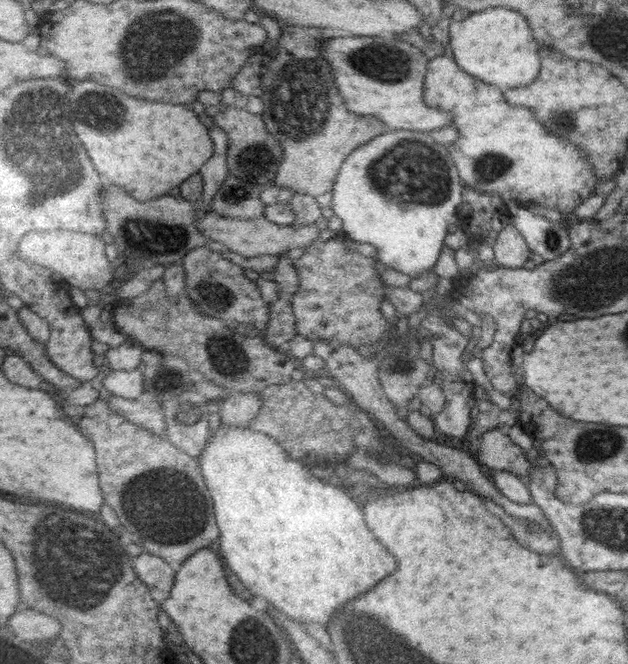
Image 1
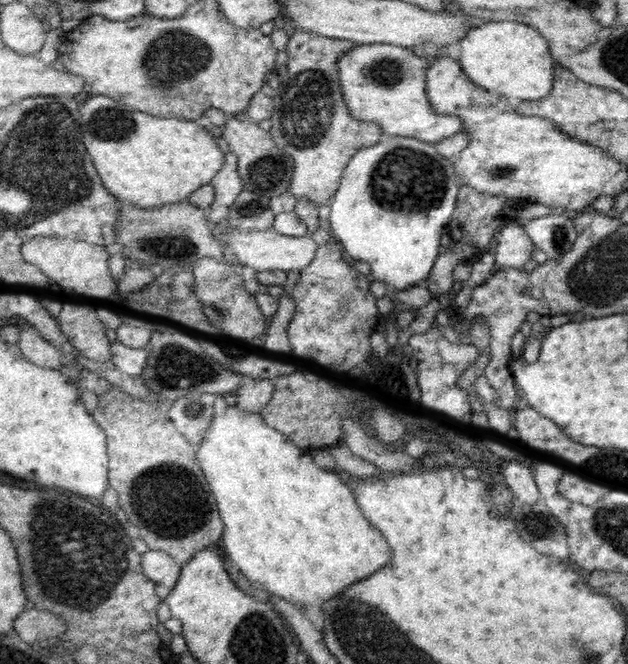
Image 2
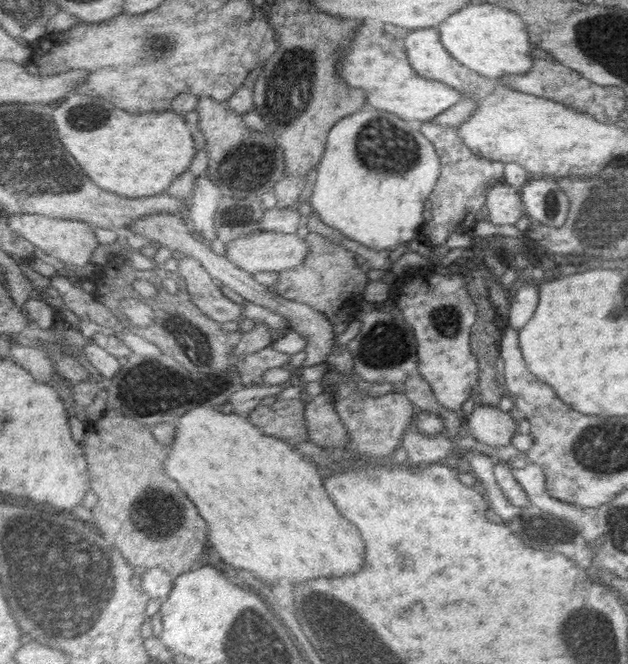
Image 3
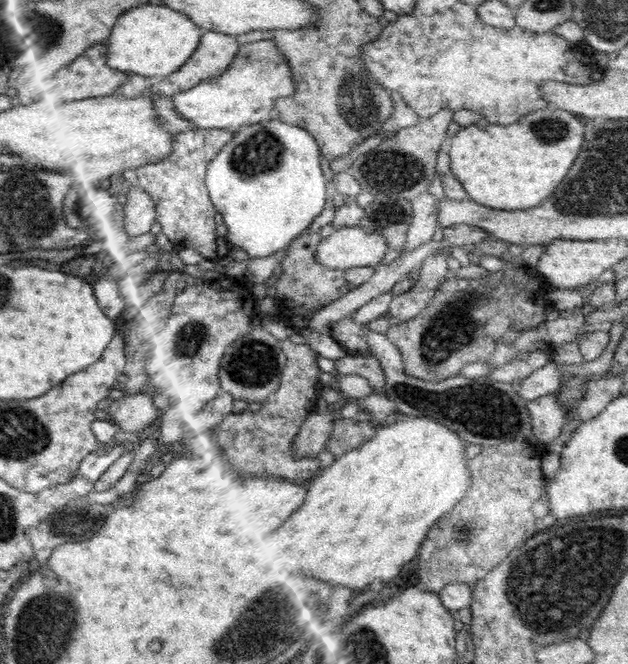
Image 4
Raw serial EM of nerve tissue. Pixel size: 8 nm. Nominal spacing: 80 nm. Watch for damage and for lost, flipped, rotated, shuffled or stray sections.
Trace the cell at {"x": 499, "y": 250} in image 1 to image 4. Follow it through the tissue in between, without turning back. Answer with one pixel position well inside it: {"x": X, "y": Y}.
{"x": 139, "y": 215}

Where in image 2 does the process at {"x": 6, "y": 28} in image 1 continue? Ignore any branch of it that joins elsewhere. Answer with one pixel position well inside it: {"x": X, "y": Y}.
{"x": 23, "y": 30}

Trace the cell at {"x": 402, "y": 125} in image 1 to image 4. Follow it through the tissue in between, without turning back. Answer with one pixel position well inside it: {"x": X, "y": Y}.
{"x": 242, "y": 95}

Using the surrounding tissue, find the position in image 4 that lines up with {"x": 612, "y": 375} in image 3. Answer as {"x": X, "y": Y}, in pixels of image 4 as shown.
{"x": 12, "y": 360}

